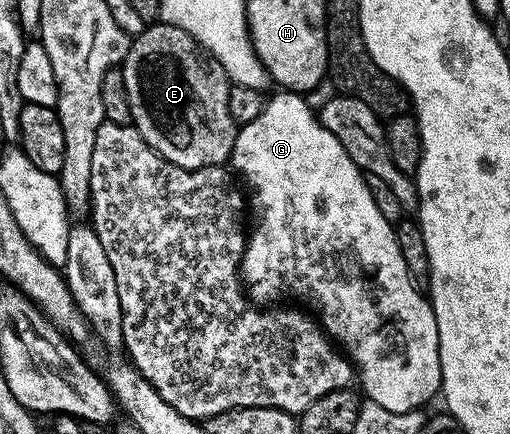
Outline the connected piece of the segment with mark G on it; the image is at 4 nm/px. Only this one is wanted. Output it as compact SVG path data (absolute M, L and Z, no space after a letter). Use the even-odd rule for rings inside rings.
M289 90L279 91L279 96L270 96L267 99L265 106L262 107L262 112L256 118L252 118L252 122L248 122L247 124L241 125L238 130L238 137L236 138L236 142L234 143L234 149L232 150L232 154L229 158L229 163L231 165L234 164L233 171L237 173L239 177L240 175L246 179L245 187L248 189L250 187L250 192L254 195L254 204L258 207L258 225L253 225L252 231L249 233L248 239L246 241L246 249L244 250L244 254L242 255L242 266L240 269L240 279L244 285L245 291L248 293L251 301L255 305L258 306L270 306L275 302L281 301L278 300L281 296L295 296L298 300L306 300L305 307L309 309L311 313L316 317L319 324L322 325L327 336L333 338L336 341L337 347L341 349L343 353L348 357L355 373L357 383L362 383L361 391L364 393L366 391L365 399L369 401L371 404L375 404L376 406L384 406L384 410L392 410L393 412L412 412L418 409L421 409L422 404L426 404L429 402L433 396L437 397L439 395L441 386L442 386L442 371L440 370L440 350L438 349L438 327L436 326L436 318L434 317L434 307L431 306L429 299L425 295L422 296L420 293L419 285L415 284L413 280L410 278L410 271L408 270L408 266L404 262L404 258L402 257L402 251L400 250L400 246L398 245L398 241L396 239L395 229L392 227L391 221L388 221L384 218L384 214L380 214L380 210L376 210L376 202L372 198L372 194L370 193L370 185L368 183L367 177L364 175L362 169L357 168L356 165L352 162L352 158L348 154L348 150L344 150L344 146L340 146L340 142L336 138L336 134L332 134L326 127L322 125L321 120L318 119L315 109L312 107L309 108L306 105L307 97L305 95L299 94L297 92L292 92Z

